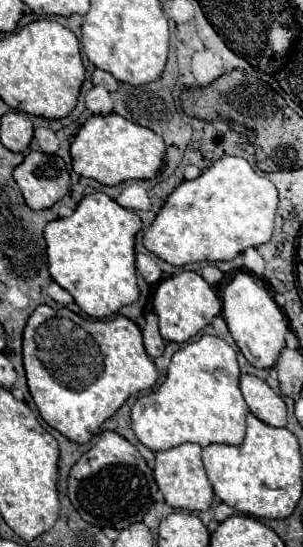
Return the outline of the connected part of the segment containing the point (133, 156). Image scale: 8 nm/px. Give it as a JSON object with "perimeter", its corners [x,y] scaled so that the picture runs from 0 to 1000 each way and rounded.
{"perimeter":[[[363,207],[350,214],[337,210],[304,210],[257,239],[257,247],[244,250],[238,258],[238,269],[231,269],[231,283],[238,283],[238,309],[271,320],[271,324],[290,324],[290,327],[317,327],[323,335],[337,338],[389,338],[403,331],[422,331],[422,327],[515,327],[535,302],[541,302],[541,258],[535,250],[521,250],[508,239],[482,236],[482,232],[462,232],[383,207]]]}

